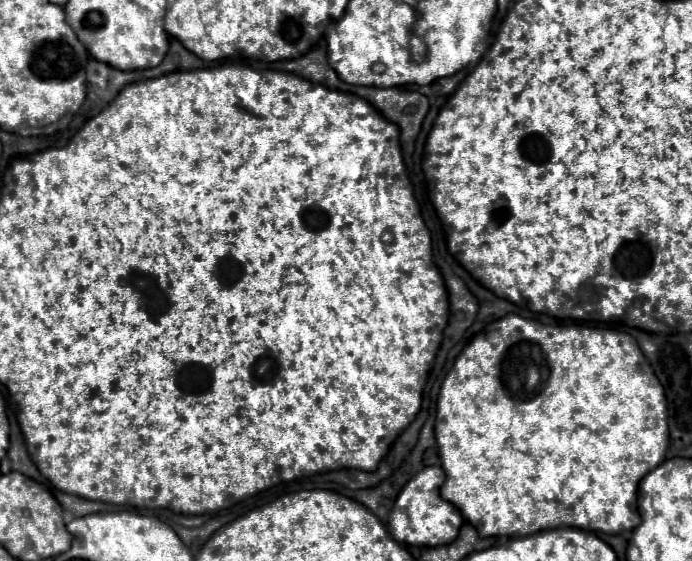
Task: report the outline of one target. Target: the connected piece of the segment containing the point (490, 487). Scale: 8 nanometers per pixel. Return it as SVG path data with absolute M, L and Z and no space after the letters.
M507 315L493 321L481 331L457 357L453 371L445 377L437 399L437 423L435 437L441 453L441 463L447 479L441 487L441 497L451 501L463 517L479 531L481 537L497 535L531 535L543 529L577 527L583 531L621 533L631 531L641 523L637 513L639 481L663 462L669 446L667 401L659 379L641 353L637 341L623 331L589 329L577 325L545 325L519 315Z

